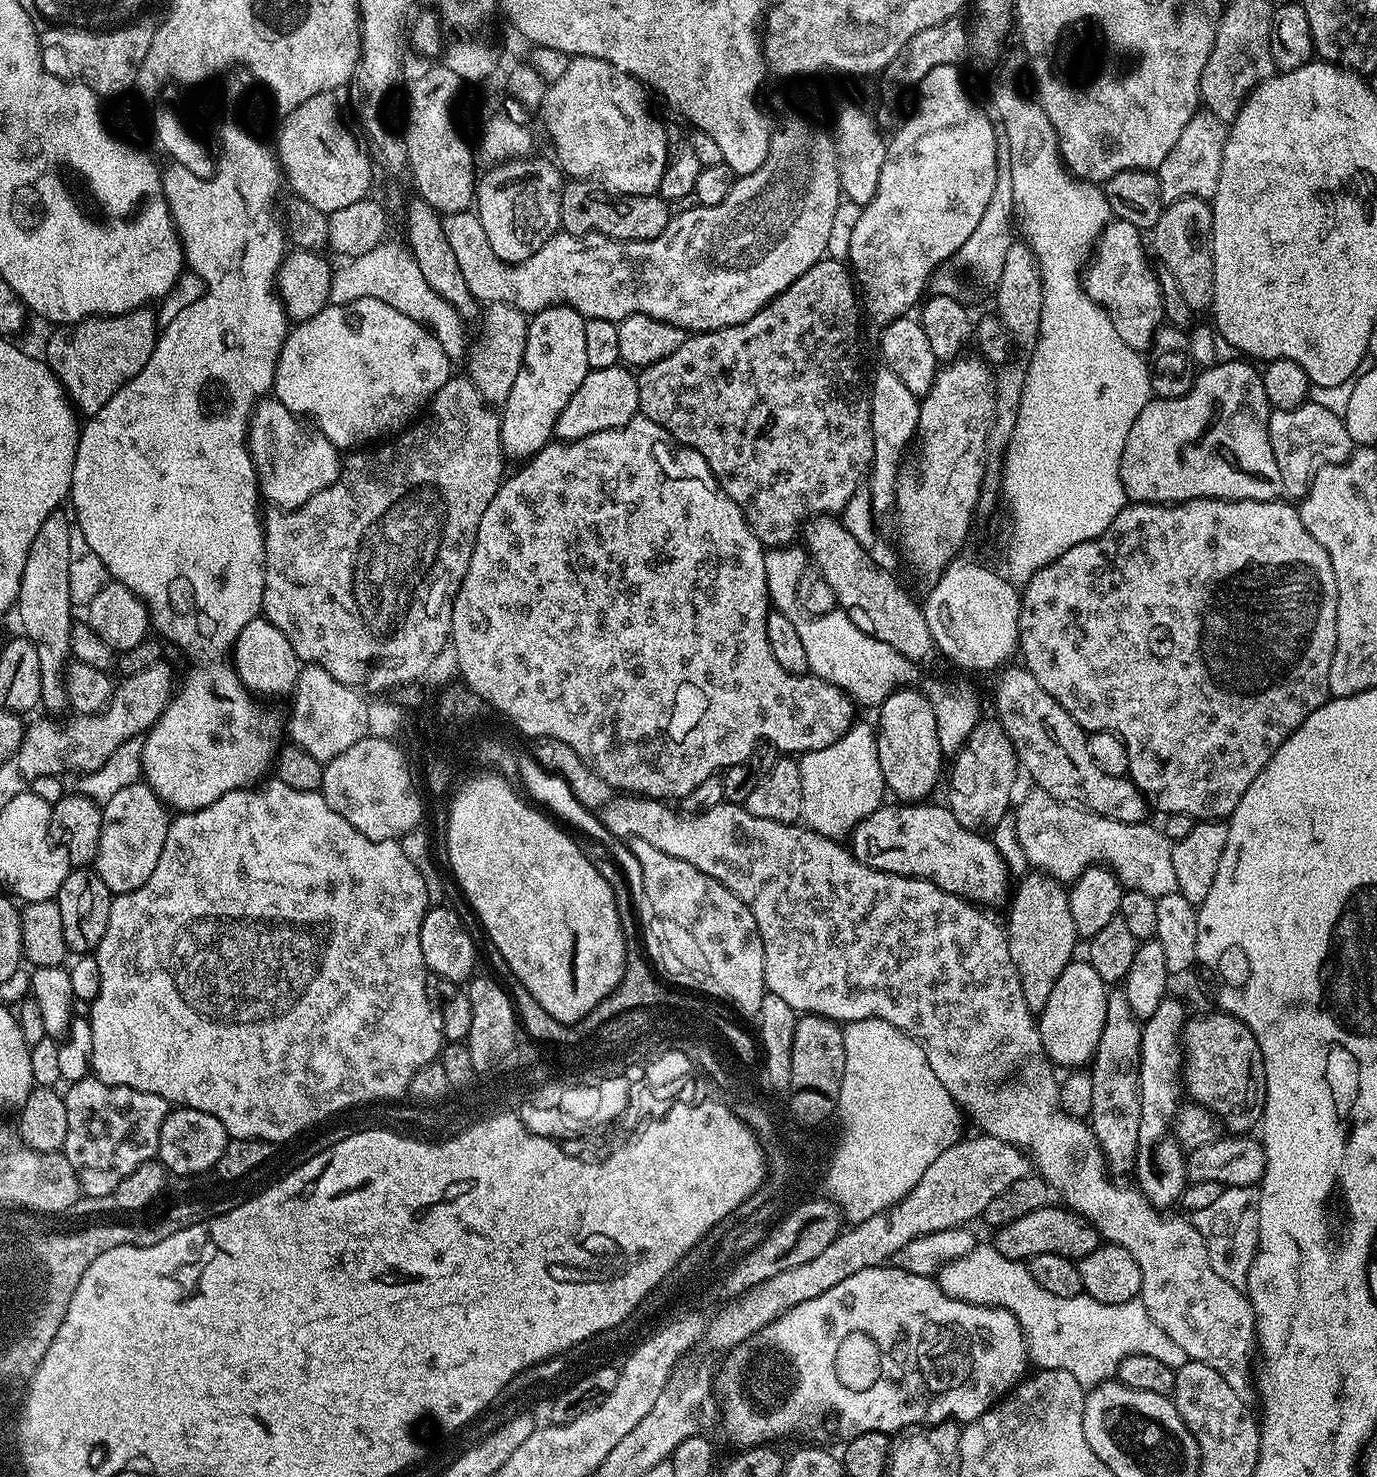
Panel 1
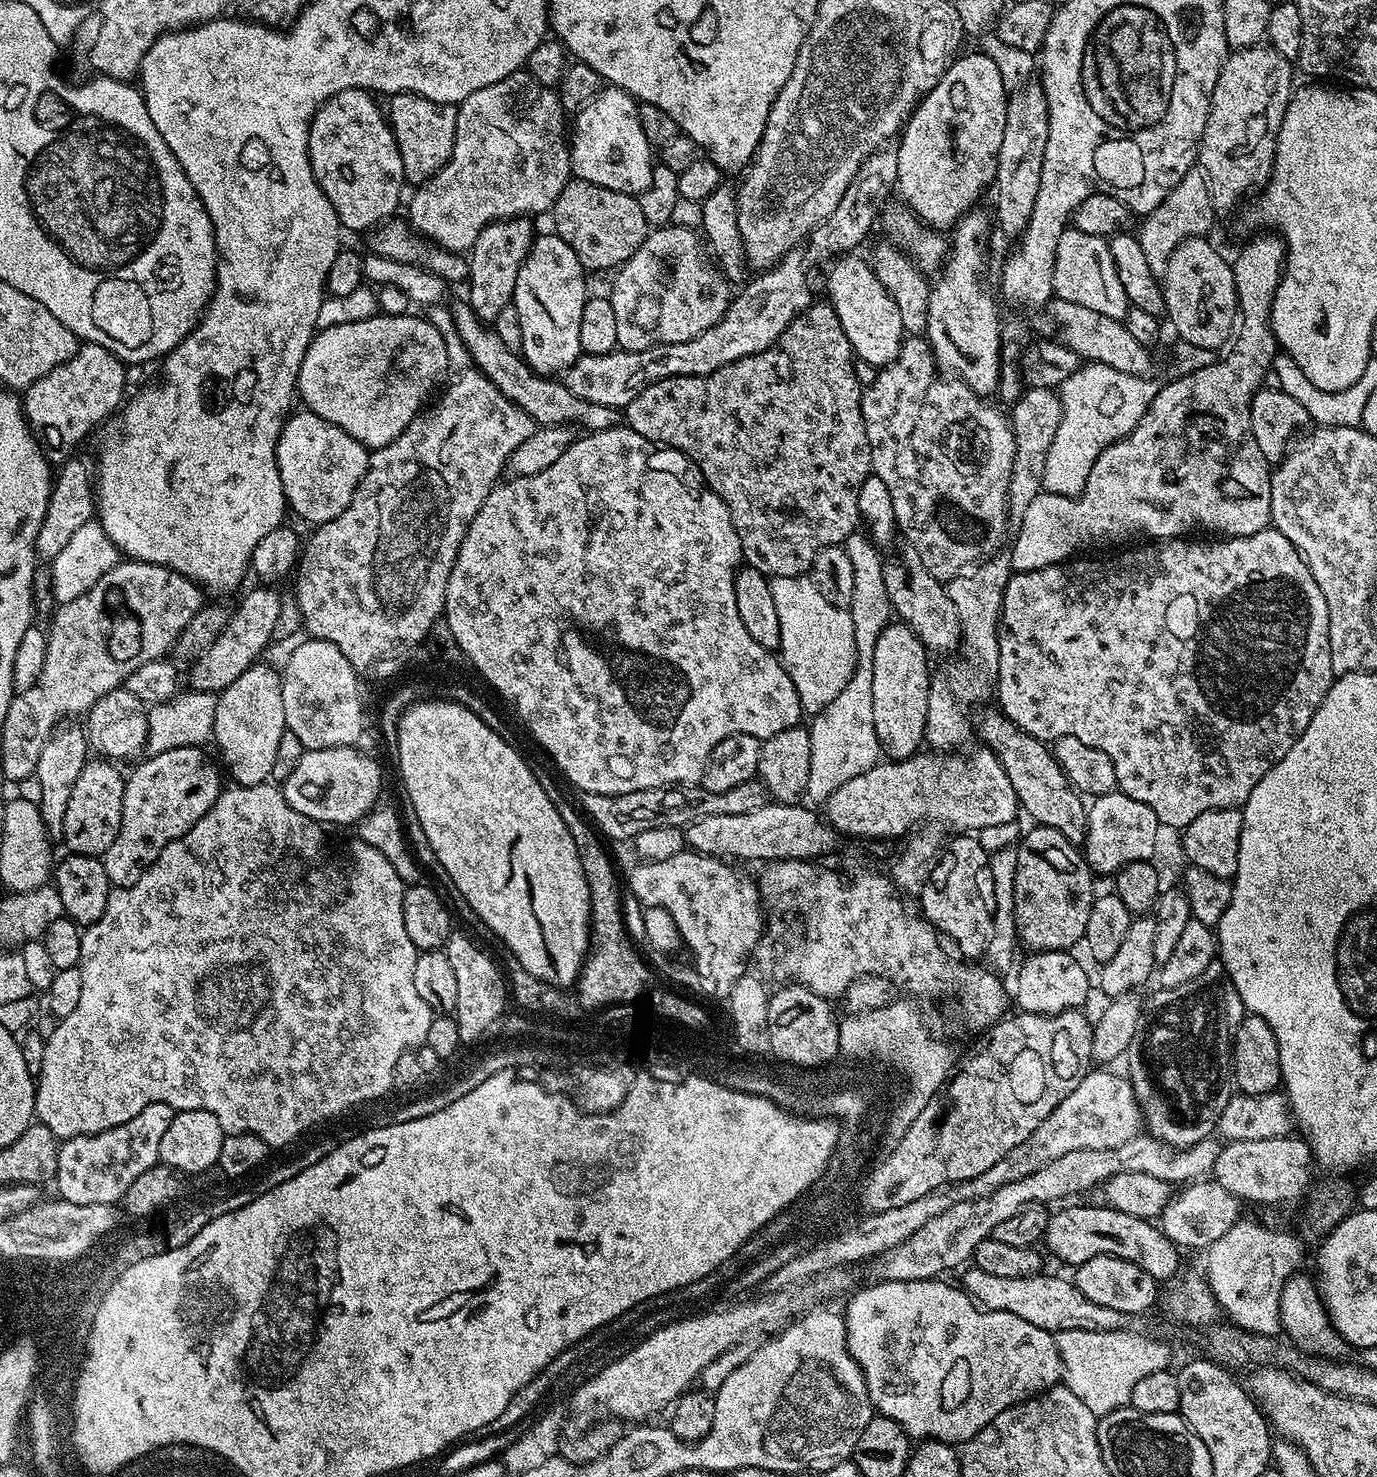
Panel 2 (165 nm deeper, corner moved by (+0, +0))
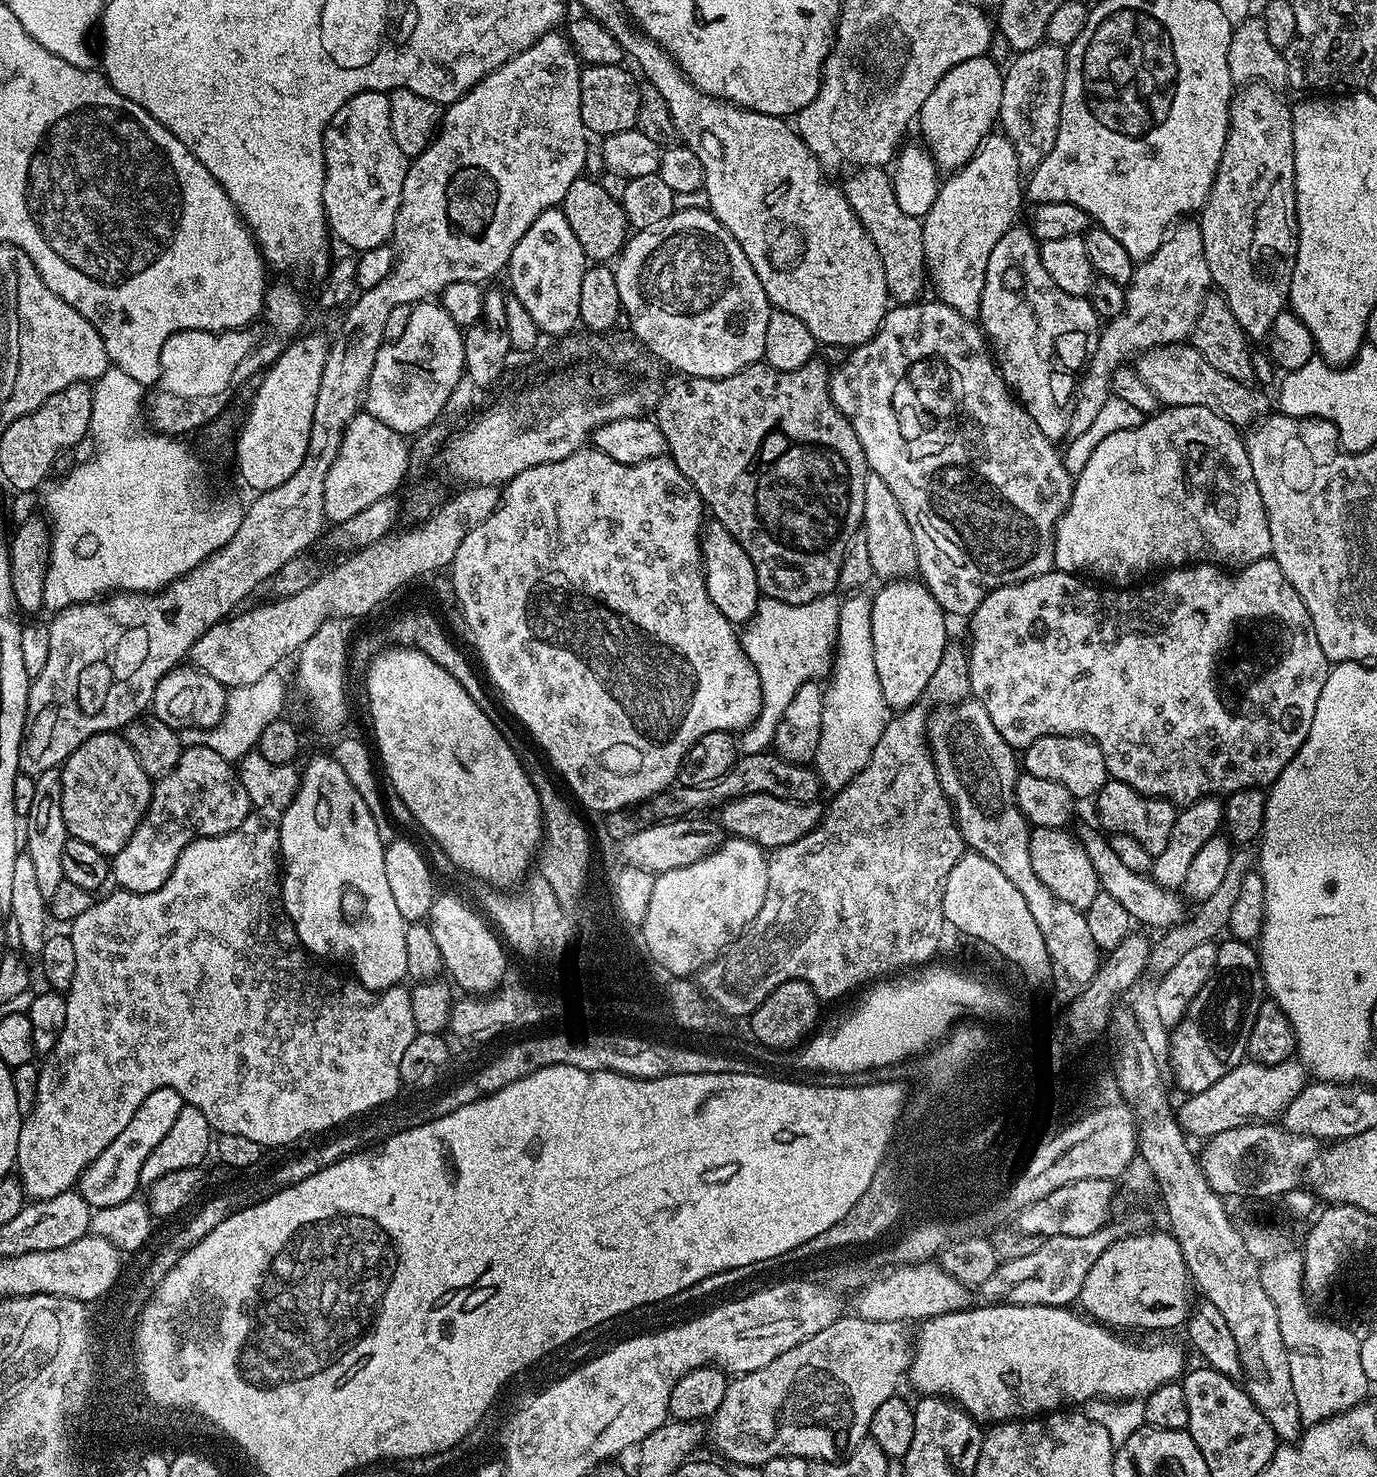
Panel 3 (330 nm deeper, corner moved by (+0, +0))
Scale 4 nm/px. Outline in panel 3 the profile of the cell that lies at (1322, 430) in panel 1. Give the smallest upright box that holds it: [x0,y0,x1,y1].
[1134,343,1269,430]

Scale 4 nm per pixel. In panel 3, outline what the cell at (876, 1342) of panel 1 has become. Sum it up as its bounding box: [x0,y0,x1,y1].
[910,1304,1185,1422]

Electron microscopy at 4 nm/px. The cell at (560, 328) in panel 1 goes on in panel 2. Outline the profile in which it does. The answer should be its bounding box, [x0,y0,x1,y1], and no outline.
[511,234,590,376]

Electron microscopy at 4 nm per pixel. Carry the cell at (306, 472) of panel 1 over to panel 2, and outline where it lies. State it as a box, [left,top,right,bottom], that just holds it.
[276,410,369,526]

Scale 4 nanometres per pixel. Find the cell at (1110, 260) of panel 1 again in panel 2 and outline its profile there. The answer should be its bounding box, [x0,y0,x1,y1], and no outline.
[1052,227,1130,321]

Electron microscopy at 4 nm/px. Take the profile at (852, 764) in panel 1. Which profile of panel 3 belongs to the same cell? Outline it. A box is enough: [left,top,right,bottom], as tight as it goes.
[814,594,890,790]

